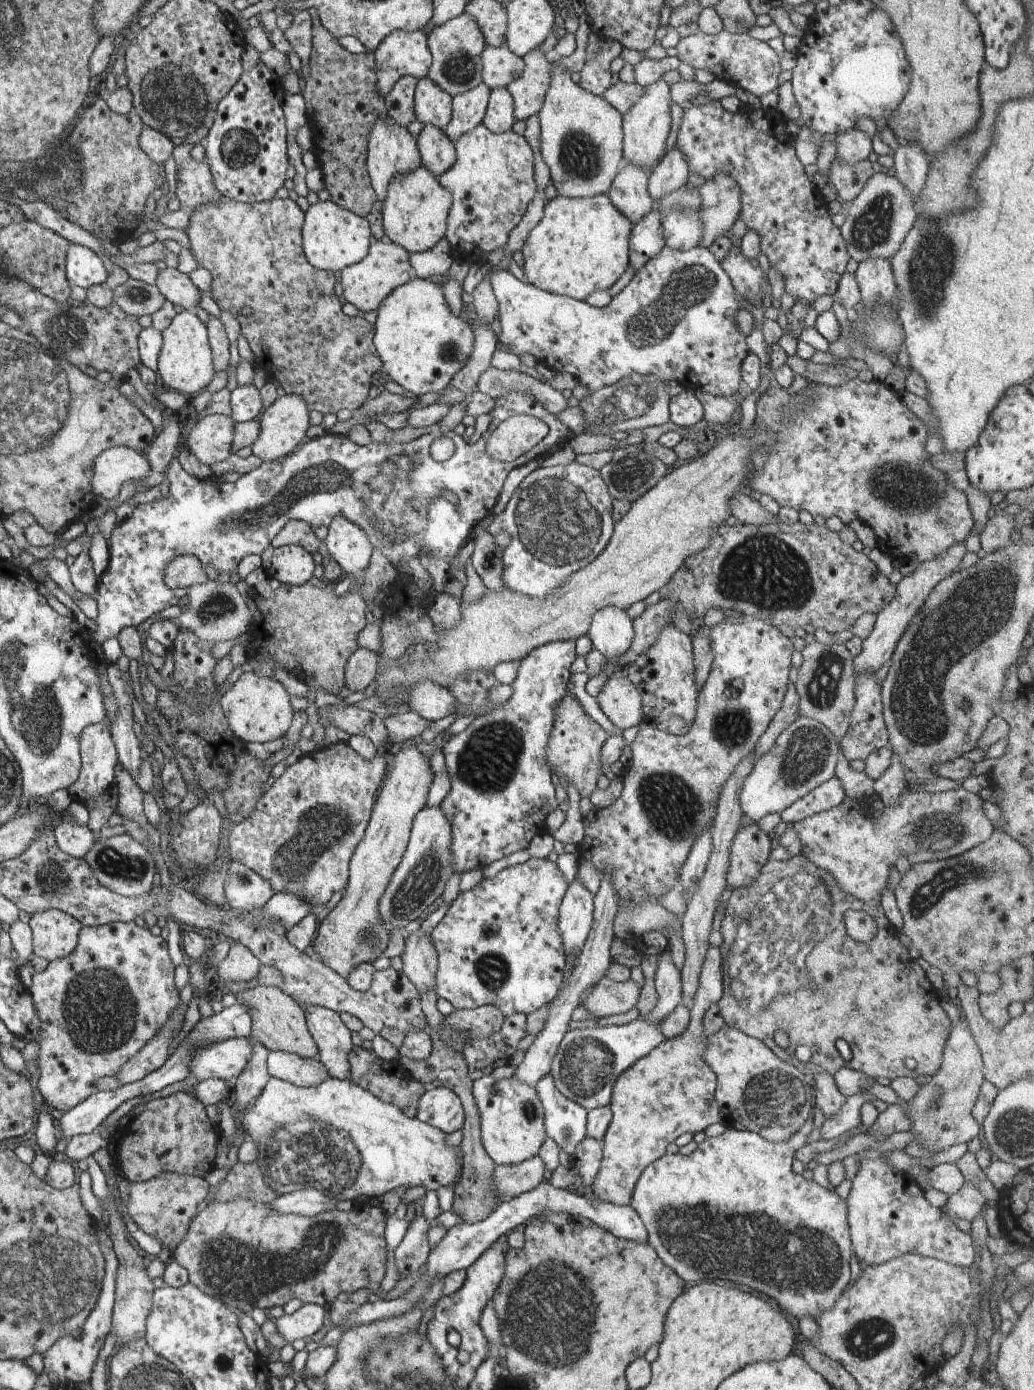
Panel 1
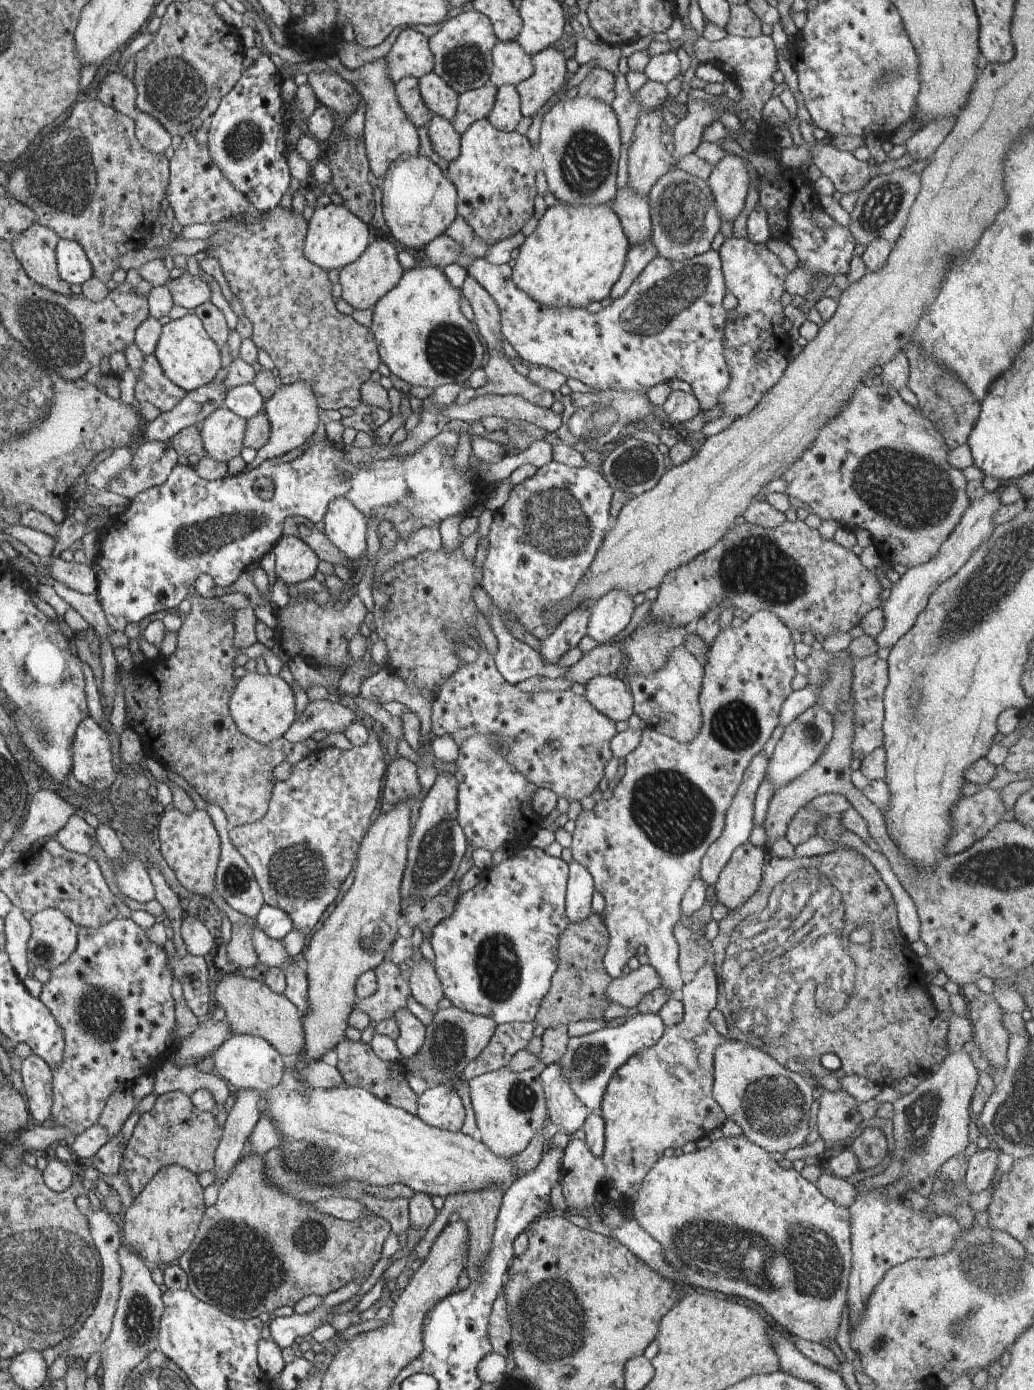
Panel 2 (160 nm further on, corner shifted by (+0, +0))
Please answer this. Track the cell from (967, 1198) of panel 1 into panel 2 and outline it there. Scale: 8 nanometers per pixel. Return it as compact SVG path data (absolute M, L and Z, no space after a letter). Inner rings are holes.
M989 1146L978 1149L968 1158L964 1183L971 1194L976 1194L994 1183L998 1161L998 1151Z

